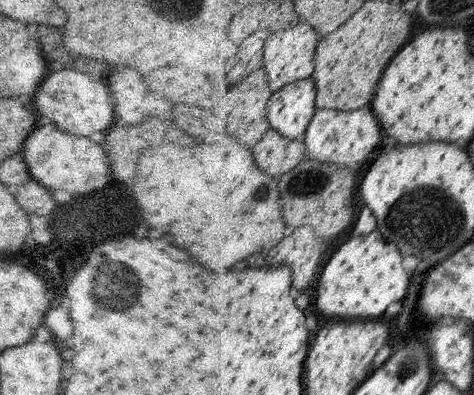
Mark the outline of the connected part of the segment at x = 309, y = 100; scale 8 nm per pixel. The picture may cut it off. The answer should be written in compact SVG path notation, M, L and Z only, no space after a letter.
M312 77L286 86L273 95L269 120L287 138L305 139L319 110L319 87Z

